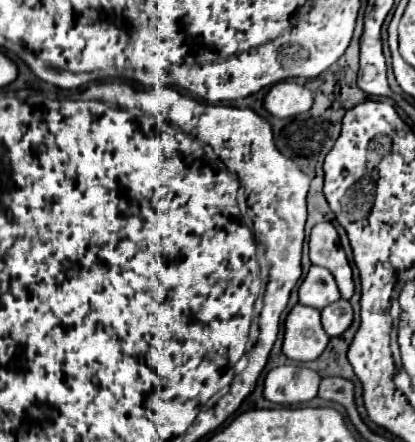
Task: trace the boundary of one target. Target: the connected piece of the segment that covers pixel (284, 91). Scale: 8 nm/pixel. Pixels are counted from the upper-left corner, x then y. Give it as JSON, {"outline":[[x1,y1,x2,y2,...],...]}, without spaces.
{"outline":[[280,81,280,83,272,85,268,95,264,97,264,107,274,117,300,115,312,107,312,93,304,85]]}

